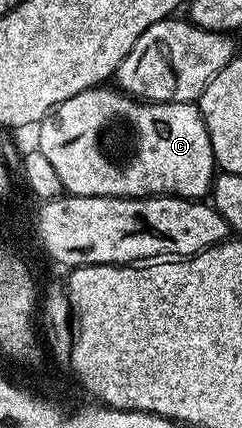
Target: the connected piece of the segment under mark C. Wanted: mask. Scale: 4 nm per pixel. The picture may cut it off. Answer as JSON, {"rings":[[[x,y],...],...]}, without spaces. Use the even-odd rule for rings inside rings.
{"rings":[[[114,86],[86,88],[45,116],[36,131],[37,151],[52,162],[63,189],[72,196],[182,196],[201,200],[214,187],[212,142],[194,102],[152,104],[127,96]]]}

